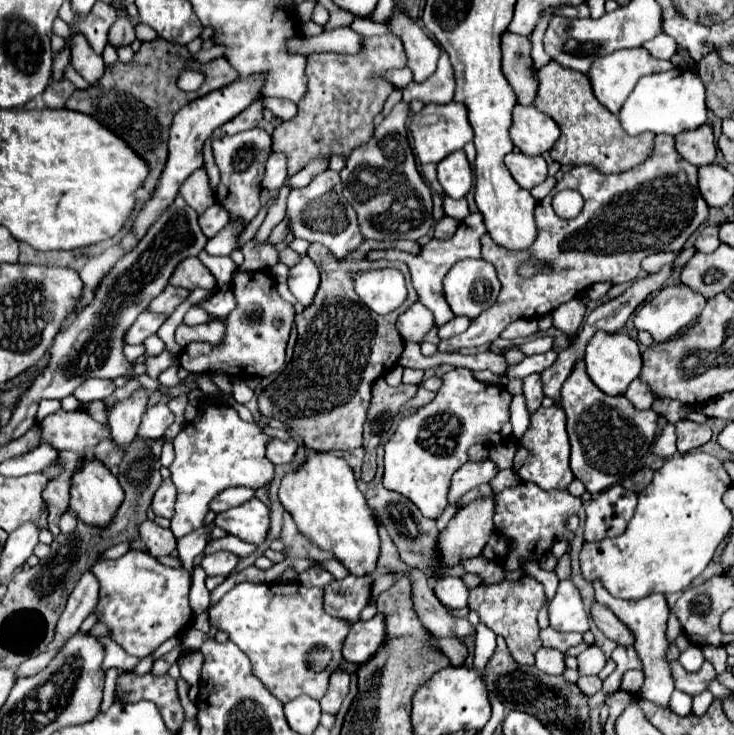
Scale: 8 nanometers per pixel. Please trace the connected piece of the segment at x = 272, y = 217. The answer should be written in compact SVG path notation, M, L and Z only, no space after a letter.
M287 184L279 190L279 198L277 198L277 204L273 204L271 208L269 208L269 212L267 212L267 218L265 218L265 222L261 224L261 228L259 228L259 232L257 232L257 240L261 240L261 242L265 242L267 238L269 238L269 234L271 234L271 230L283 220L283 216L285 216L285 206L287 206L287 194L289 194L291 190L287 190Z

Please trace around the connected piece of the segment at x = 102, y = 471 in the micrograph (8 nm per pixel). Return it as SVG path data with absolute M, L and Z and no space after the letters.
M87 458L81 464L81 470L73 476L73 486L71 486L71 510L77 514L77 518L89 526L97 526L97 528L105 528L109 526L109 522L113 520L115 512L119 510L121 502L123 502L123 488L119 486L117 478L101 464L97 464L97 460Z

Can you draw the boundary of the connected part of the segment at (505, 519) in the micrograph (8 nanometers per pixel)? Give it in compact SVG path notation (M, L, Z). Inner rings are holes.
M533 482L495 494L495 530L511 540L511 554L505 558L503 566L507 570L519 570L521 562L539 560L553 548L555 542L573 540L573 532L569 532L563 524L571 514L577 514L579 508L581 500L569 494L569 490L543 490Z

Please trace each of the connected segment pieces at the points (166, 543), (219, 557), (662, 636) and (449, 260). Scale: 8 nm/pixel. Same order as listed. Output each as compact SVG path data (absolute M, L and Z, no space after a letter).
M145 520L139 526L139 534L151 556L169 556L177 548L177 540L173 532L167 528L161 528L153 520Z
M215 552L209 556L203 556L201 568L209 576L227 576L239 562L239 556L233 552Z
M599 580L593 582L595 588L595 600L599 604L605 604L609 610L613 610L613 614L633 632L633 648L641 658L643 664L643 674L645 674L645 682L639 688L639 696L643 700L649 700L655 706L667 708L669 706L669 698L675 690L675 682L673 682L673 674L671 674L671 662L665 660L667 656L667 648L669 648L669 640L667 640L667 618L669 618L669 606L665 600L665 594L651 594L645 596L641 600L621 600L621 598L613 598Z
M481 212L469 214L465 220L459 222L459 228L457 228L457 232L455 232L453 238L449 238L449 240L437 240L437 238L433 238L433 240L429 240L421 248L421 252L417 256L411 254L409 258L403 260L409 266L413 286L417 290L417 294L419 294L419 302L425 304L433 312L437 328L443 326L445 322L449 322L455 316L453 310L449 308L445 296L443 296L443 278L451 270L451 266L455 262L459 262L463 258L481 258L481 244L479 244L479 240L481 240L481 236L485 232L487 232L487 228L485 228L485 222L483 222L483 214Z

